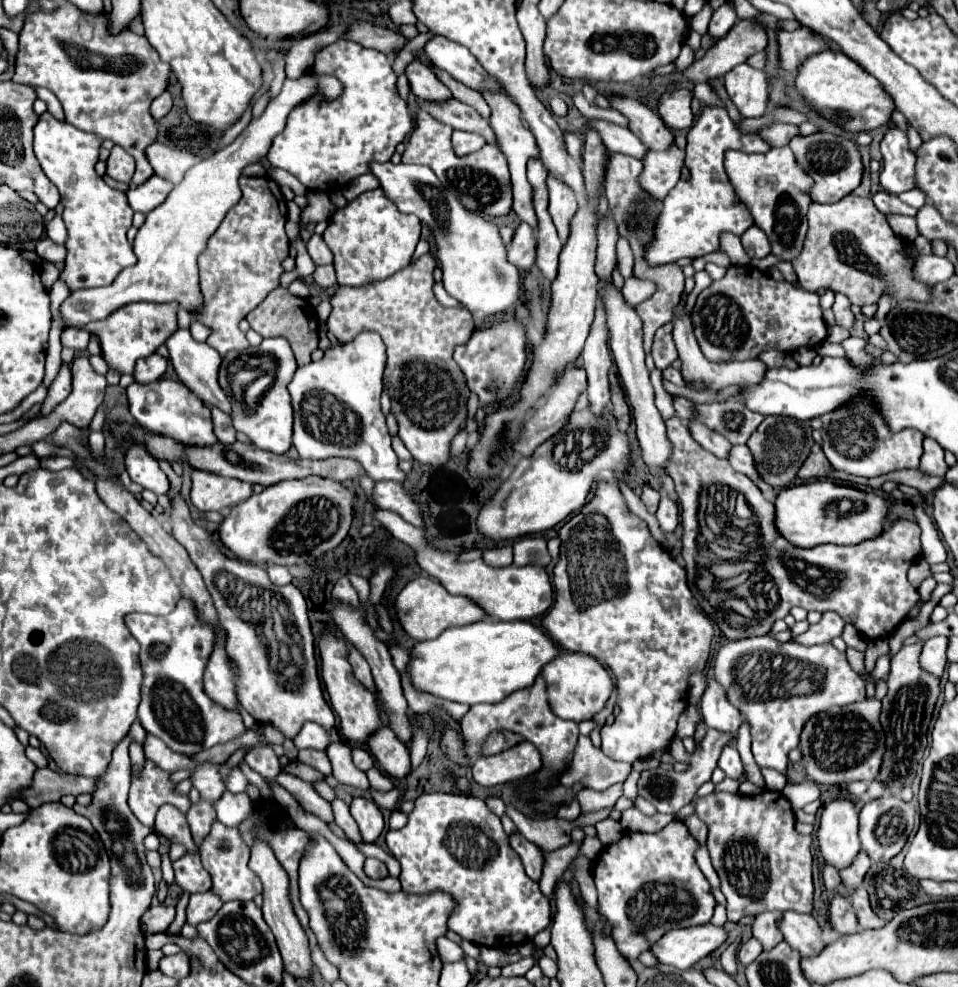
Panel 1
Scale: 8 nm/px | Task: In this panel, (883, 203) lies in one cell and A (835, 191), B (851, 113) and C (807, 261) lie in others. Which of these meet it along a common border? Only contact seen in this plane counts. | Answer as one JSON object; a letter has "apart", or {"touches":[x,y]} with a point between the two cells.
{"A":"apart","B":"apart","C":{"touches":[876,207]}}

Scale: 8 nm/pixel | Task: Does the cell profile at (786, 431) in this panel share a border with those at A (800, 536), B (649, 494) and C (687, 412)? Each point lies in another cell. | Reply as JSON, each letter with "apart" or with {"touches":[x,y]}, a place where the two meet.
{"A":{"touches":[787,485]},"B":"apart","C":{"touches":[754,431]}}

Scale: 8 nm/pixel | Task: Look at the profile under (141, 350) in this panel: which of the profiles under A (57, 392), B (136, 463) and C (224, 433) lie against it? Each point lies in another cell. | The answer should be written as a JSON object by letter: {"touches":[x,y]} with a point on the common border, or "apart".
{"A":"apart","B":"apart","C":"apart"}

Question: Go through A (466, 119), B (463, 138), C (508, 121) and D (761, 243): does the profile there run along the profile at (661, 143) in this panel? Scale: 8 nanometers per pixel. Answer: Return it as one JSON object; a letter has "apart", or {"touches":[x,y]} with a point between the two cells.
{"A":"apart","B":"apart","C":"apart","D":"apart"}

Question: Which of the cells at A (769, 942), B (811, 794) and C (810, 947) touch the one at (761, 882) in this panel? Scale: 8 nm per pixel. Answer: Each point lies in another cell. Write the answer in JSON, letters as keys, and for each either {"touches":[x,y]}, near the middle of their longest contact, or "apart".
{"A":{"touches":[768,911]},"B":{"touches":[788,800]},"C":{"touches":[796,911]}}

